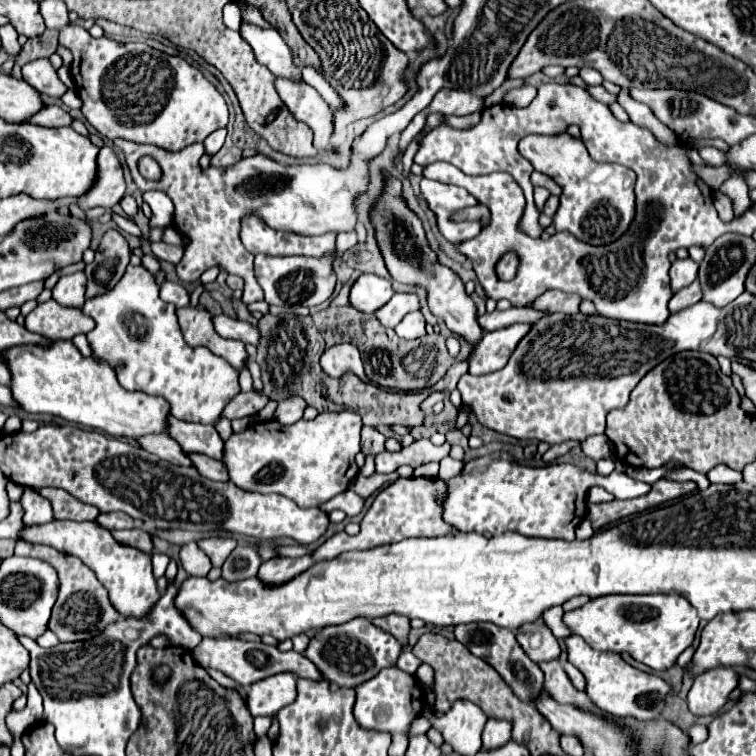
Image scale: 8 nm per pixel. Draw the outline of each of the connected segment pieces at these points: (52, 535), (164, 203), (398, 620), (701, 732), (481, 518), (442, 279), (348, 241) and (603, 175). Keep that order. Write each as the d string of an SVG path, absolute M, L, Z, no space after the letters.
M52 520L44 526L26 526L22 536L28 542L48 544L60 552L82 558L84 564L104 584L112 606L122 614L122 618L146 618L152 612L156 600L160 598L156 580L152 576L150 554L144 554L132 546L118 544L112 538L112 534L106 528L98 526L96 522L68 522L68 520L56 522L56 520Z
M144 192L143 201L152 208L152 218L150 218L150 226L168 226L172 224L174 218L174 204L170 200L170 196L166 192Z
M388 614L384 618L372 618L372 624L394 634L402 644L406 644L408 630L410 630L410 620L404 618L402 614Z
M696 724L696 726L690 726L686 734L688 734L692 744L698 744L698 742L704 742L704 738L708 736L708 730L706 730L706 726L698 726Z
M494 452L482 458L474 458L464 464L462 472L444 480L448 486L442 504L442 518L446 524L460 532L518 532L522 536L562 538L574 540L576 526L586 518L586 494L592 486L602 486L618 500L644 496L650 484L632 480L624 472L612 472L608 476L592 474L574 464L546 464L524 466L508 452Z
M388 176L384 194L372 212L372 220L376 226L376 238L378 238L382 256L386 260L386 268L390 270L392 278L398 282L424 286L428 290L428 306L430 306L432 314L440 316L446 322L446 326L452 332L456 332L458 336L462 336L470 346L476 346L484 336L484 330L478 324L476 304L464 292L462 280L450 268L442 266L436 260L436 254L428 246L422 222L418 220L418 216L412 210L406 208L404 200L400 196L400 190L402 190L402 182Z
M350 230L350 232L342 232L342 234L338 234L338 240L336 240L336 244L338 244L338 254L342 254L346 248L352 248L352 246L356 246L356 244L358 244L356 230Z
M570 134L548 136L526 136L518 146L520 154L534 166L534 170L548 174L560 188L560 208L554 216L556 230L566 230L582 242L602 246L608 244L630 226L634 218L634 182L636 174L620 164L598 164L594 162L582 140Z

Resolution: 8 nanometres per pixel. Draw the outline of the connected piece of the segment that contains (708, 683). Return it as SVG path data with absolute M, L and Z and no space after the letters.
M718 667L700 676L696 676L693 685L687 695L687 704L692 714L696 716L710 716L716 714L728 700L728 694L738 686L738 674L731 667Z

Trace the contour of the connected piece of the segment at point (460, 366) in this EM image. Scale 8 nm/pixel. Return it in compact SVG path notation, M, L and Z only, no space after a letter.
M468 358L462 360L462 362L452 364L452 366L448 368L446 376L444 376L440 382L436 382L436 384L432 386L432 390L448 390L448 392L452 392L452 390L456 388L456 384L458 384L460 376L464 376L466 372L468 372Z

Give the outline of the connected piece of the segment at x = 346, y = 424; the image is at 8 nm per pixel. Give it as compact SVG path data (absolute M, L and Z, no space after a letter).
M326 412L314 420L280 426L276 420L254 422L224 444L222 462L230 482L248 492L280 494L292 498L300 508L320 506L344 492L358 474L354 456L360 452L362 420L356 412Z

